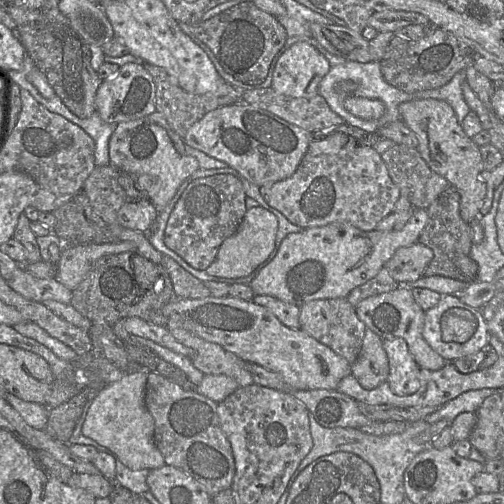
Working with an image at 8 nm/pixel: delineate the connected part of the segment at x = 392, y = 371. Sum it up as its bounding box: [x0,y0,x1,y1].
[383,339,420,396]

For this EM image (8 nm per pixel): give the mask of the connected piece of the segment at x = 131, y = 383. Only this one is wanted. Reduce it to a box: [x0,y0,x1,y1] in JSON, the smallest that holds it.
[82,368,166,470]

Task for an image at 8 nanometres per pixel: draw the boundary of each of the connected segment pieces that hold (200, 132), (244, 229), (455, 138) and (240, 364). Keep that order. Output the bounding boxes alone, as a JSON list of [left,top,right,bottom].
[[186,102,311,187],[205,206,278,278],[399,98,486,223],[166,313,254,387]]

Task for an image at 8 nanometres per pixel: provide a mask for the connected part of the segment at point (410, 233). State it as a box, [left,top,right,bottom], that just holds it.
[249,208,427,306]

